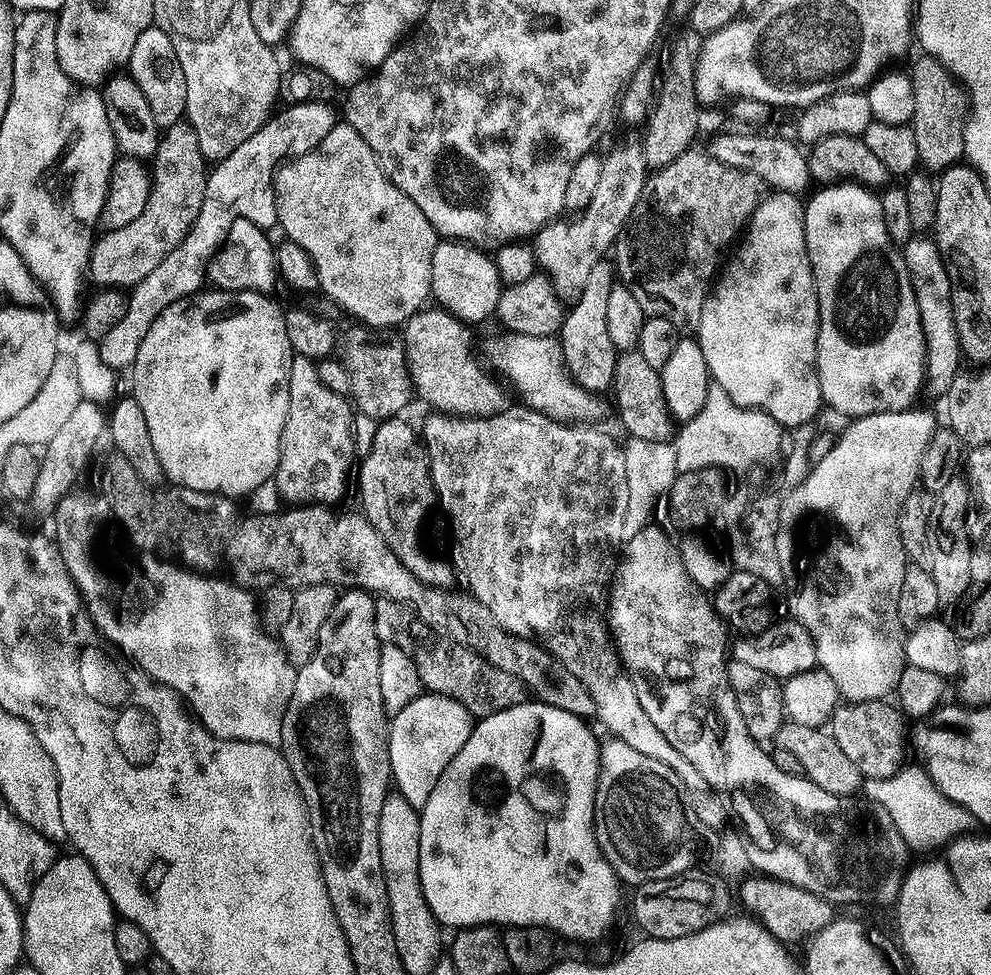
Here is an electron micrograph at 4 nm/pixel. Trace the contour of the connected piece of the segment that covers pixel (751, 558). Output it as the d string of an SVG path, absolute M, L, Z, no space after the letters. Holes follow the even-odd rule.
M715 382L709 383L705 404L701 412L683 425L675 433L674 445L677 452L677 473L699 472L701 470L723 470L729 477L736 479L736 489L731 489L726 500L728 521L724 524L724 536L728 539L728 552L731 563L737 569L756 574L758 556L750 552L744 542L742 530L752 508L752 456L750 454L770 454L776 450L778 430L777 420L771 420L764 412L742 408L726 394ZM732 555L732 556L731 556ZM736 563L736 564L735 564Z

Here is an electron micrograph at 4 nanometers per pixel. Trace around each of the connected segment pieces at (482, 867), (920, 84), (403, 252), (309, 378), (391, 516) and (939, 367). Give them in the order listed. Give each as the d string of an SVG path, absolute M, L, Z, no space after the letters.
M525 702L510 710L502 710L498 714L477 719L473 723L470 738L466 738L466 746L462 746L462 750L454 754L442 778L438 778L438 786L434 786L426 806L419 809L420 885L426 906L434 914L437 925L445 929L452 928L451 930L477 928L480 924L520 925L524 928L543 928L557 937L560 935L568 940L581 940L584 944L602 939L611 930L612 923L616 920L616 911L620 908L622 884L617 880L616 872L604 856L596 837L596 783L600 777L600 744L595 734L584 724L587 723L581 717L539 702Z
M927 54L921 57L912 70L910 69L914 94L914 112L910 127L914 130L914 142L918 142L920 164L928 170L943 170L965 159L964 131L970 115L970 101L963 84L940 60Z
M337 122L314 150L281 164L274 181L274 194L277 224L282 226L287 239L302 246L312 259L319 291L324 291L342 311L349 312L356 319L353 321L370 328L392 328L403 325L429 303L430 262L434 262L437 230L430 226L426 214L390 182L354 126Z
M293 355L292 361L288 364L288 373L290 374L290 410L286 410L286 426L282 430L282 446L280 447L280 461L276 467L274 477L274 485L280 490L286 499L292 500L288 502L297 502L300 504L316 503L325 506L335 505L335 500L340 500L347 490L348 471L353 471L354 460L352 464L352 412L354 416L354 408L345 397L334 394L334 390L330 390L330 386L326 386L326 382L322 382L322 378L316 369L317 361L306 358L305 356Z
M393 418L391 420L382 420L375 425L376 433L372 436L372 445L368 448L368 453L364 456L364 461L359 461L358 472L360 468L360 505L358 505L359 511L366 519L371 520L374 530L378 530L378 534L386 542L386 546L390 551L395 554L396 557L402 562L402 566L406 566L408 570L413 572L420 580L424 581L425 584L431 584L433 586L448 586L453 583L452 576L454 580L454 569L452 567L452 561L450 559L449 553L446 551L442 545L436 541L436 536L432 533L432 527L435 526L436 520L432 517L432 508L437 507L438 501L436 499L436 488L432 485L432 465L428 462L428 449L422 439L421 433L416 432L411 428L410 425L404 421L404 418Z
M914 234L902 246L906 270L910 274L910 286L914 286L914 302L918 302L918 314L922 318L926 342L926 384L937 394L948 391L954 374L962 367L962 349L958 338L958 326L954 320L954 302L950 274L935 239L928 234Z

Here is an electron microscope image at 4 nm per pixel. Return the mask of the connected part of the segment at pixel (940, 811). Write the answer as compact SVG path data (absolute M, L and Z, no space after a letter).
M914 765L901 767L890 778L866 778L862 784L865 799L874 801L888 813L895 828L900 834L901 841L914 848L932 848L945 845L957 839L973 827L971 814L956 803L941 794L932 784L932 780L921 767Z

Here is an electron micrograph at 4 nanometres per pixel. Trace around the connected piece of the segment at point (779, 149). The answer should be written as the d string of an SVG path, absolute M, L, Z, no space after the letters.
M720 132L709 142L706 152L718 162L722 162L722 166L754 174L764 181L769 189L800 194L803 193L803 188L810 184L808 158L791 139L789 140L779 140L776 136L743 136L740 132Z

